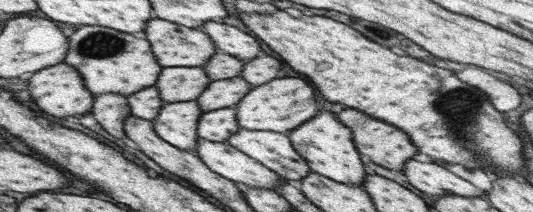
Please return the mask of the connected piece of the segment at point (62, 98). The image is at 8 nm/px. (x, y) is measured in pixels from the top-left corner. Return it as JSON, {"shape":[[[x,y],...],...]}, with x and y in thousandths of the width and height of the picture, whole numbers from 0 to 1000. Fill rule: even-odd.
{"shape":[[[126,302],[62,349],[54,434],[81,528],[111,557],[159,538],[174,500],[174,443],[159,415],[152,349]]]}

